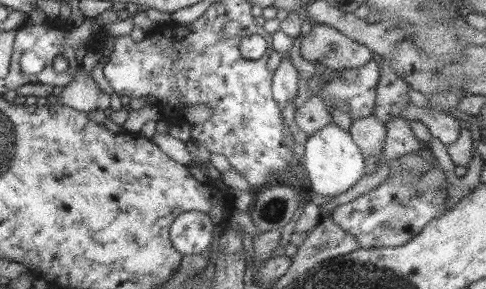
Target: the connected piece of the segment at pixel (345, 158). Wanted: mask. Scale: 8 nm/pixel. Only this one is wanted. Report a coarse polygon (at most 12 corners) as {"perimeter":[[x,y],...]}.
{"perimeter":[[333,122],[307,135],[301,161],[316,200],[365,173],[349,131]]}

